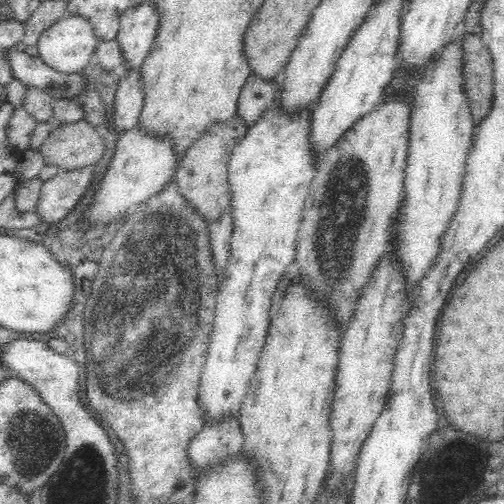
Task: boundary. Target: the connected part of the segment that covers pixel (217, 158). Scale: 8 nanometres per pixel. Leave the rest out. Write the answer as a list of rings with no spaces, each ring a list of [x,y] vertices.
[[[234,113],[228,120],[210,123],[184,152],[174,180],[178,182],[180,193],[208,222],[216,220],[231,205],[229,156],[236,141],[244,136],[247,128],[248,121],[240,113]]]

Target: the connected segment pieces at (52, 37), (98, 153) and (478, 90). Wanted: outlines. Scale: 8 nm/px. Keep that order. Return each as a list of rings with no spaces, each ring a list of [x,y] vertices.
[[[66,14],[42,32],[37,50],[44,62],[53,69],[71,73],[84,69],[91,60],[95,60],[96,44],[99,41],[99,36],[87,16]]]
[[[80,119],[74,122],[64,123],[54,130],[42,142],[39,151],[46,164],[54,165],[63,170],[84,168],[96,164],[106,150],[104,137],[96,131],[96,126],[87,120]]]
[[[464,32],[466,66],[464,66],[464,89],[476,124],[484,120],[492,110],[494,100],[494,59],[484,45],[482,35]]]

